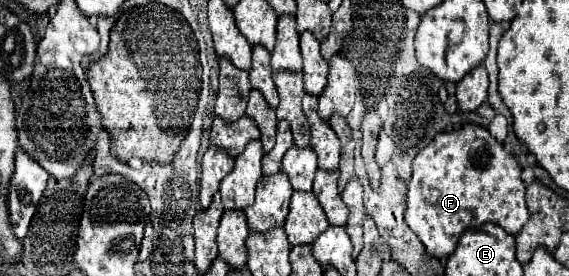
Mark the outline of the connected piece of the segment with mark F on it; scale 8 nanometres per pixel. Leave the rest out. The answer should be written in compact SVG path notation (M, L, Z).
M464 125L458 131L438 133L412 163L404 219L422 241L428 255L438 259L448 257L456 249L464 229L480 227L486 221L516 235L530 217L520 173L522 169L516 157L484 127Z

